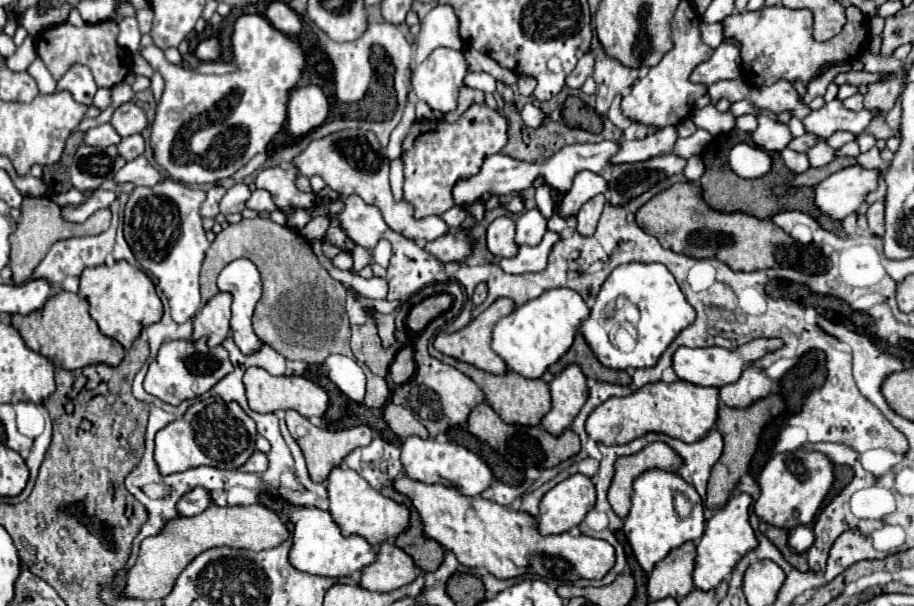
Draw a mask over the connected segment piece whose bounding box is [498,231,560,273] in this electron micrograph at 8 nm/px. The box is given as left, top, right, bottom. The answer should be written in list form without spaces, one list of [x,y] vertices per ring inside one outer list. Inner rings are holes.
[[[546,231],[544,239],[536,247],[520,247],[520,255],[512,259],[500,259],[498,265],[506,273],[530,273],[530,271],[544,271],[548,263],[548,255],[554,243],[560,239],[556,231]]]

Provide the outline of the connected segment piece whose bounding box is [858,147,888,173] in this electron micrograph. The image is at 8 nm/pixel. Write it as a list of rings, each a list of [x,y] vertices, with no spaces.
[[[872,147],[868,153],[862,153],[862,155],[858,157],[858,163],[860,163],[862,167],[868,167],[868,169],[880,169],[882,173],[888,169],[888,165],[880,159],[880,149],[878,149],[878,147]]]

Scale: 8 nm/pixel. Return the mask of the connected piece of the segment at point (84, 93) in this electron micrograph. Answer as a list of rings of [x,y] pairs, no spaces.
[[[74,65],[68,69],[68,73],[58,81],[60,91],[70,91],[74,99],[82,105],[92,105],[92,99],[98,91],[98,85],[92,79],[92,73],[84,65]]]

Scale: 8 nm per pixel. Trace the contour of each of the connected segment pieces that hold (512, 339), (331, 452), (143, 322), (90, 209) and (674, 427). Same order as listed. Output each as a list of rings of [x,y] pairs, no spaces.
[[[550,289],[550,291],[542,293],[540,297],[516,307],[512,311],[512,315],[506,315],[496,323],[496,327],[492,331],[492,351],[496,355],[500,355],[506,361],[506,365],[512,371],[516,371],[518,375],[522,375],[526,379],[538,379],[546,373],[546,369],[552,363],[556,363],[572,347],[574,337],[580,329],[580,323],[588,317],[590,317],[590,309],[588,309],[586,301],[580,295],[576,295],[576,291],[572,291],[572,289]]]
[[[288,409],[286,411],[286,425],[288,425],[288,431],[290,435],[294,437],[294,441],[300,445],[304,457],[306,457],[306,465],[308,465],[308,471],[310,471],[310,477],[312,481],[316,483],[322,483],[326,481],[328,473],[338,467],[356,447],[366,447],[370,441],[372,441],[372,431],[370,427],[366,425],[360,425],[360,427],[352,427],[352,429],[342,429],[342,431],[328,431],[328,429],[320,429],[320,427],[314,427],[306,417],[298,415],[296,411]]]
[[[116,261],[114,265],[98,265],[84,269],[80,275],[78,295],[90,303],[90,315],[98,323],[106,337],[116,339],[124,349],[128,349],[144,327],[150,327],[162,317],[162,301],[156,295],[152,279],[132,267],[128,261]]]
[[[94,189],[88,193],[88,199],[76,207],[76,209],[64,209],[62,215],[64,219],[68,221],[76,221],[76,223],[82,223],[84,219],[88,219],[96,209],[104,209],[104,207],[110,207],[110,203],[116,199],[116,193],[114,191],[104,191],[104,189]]]
[[[688,381],[650,383],[628,397],[612,397],[596,407],[586,421],[586,433],[604,445],[624,445],[646,433],[664,433],[684,443],[696,443],[716,425],[718,395],[718,387],[700,387]]]

